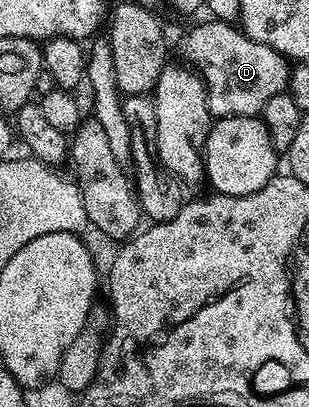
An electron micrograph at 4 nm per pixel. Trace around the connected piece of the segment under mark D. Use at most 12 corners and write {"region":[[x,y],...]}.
{"region":[[206,21],[183,50],[211,66],[216,119],[262,115],[288,59],[238,25]]}

